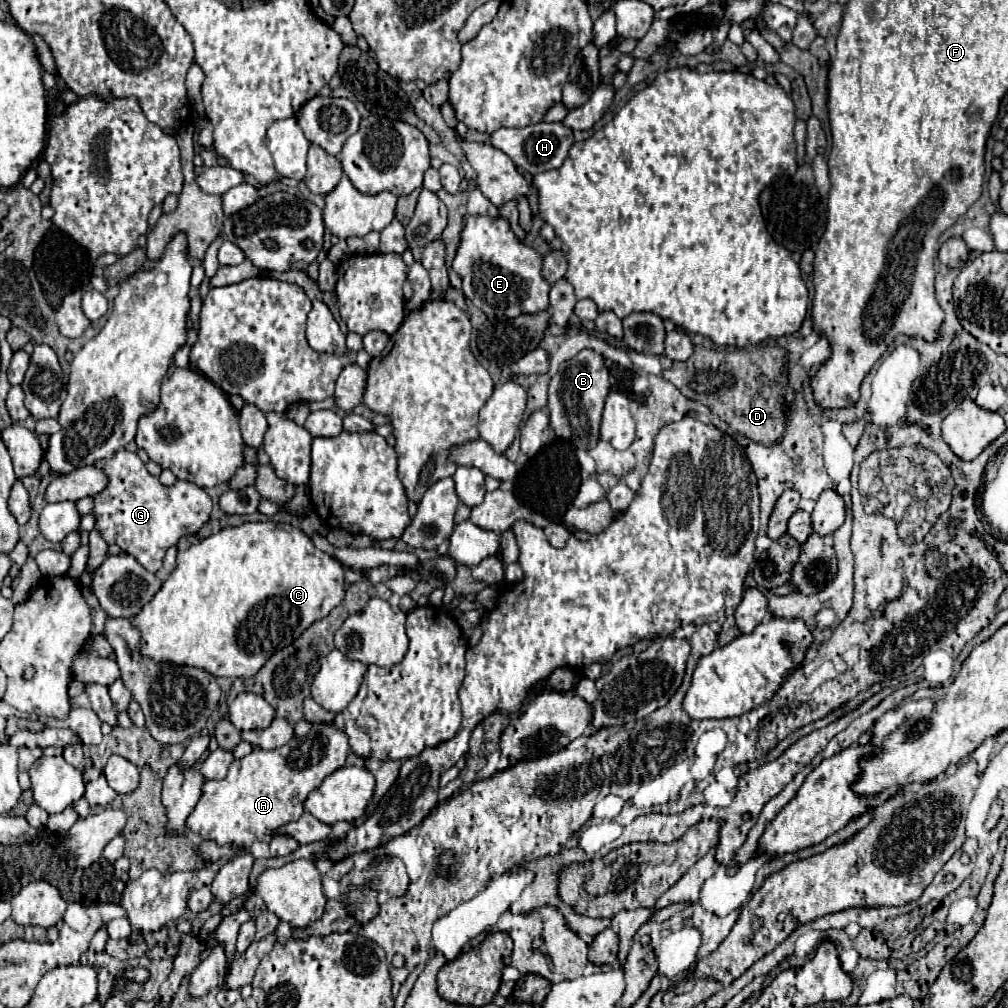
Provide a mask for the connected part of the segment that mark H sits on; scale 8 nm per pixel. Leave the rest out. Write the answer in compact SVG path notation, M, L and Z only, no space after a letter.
M539 122L525 128L499 128L487 134L487 144L503 150L515 162L515 166L527 170L529 174L537 174L549 168L559 168L563 164L573 144L573 132L571 128L565 128L561 122L553 122L553 124Z

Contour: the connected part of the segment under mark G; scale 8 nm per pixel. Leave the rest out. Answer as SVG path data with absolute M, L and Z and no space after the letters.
M117 450L111 458L103 458L95 466L101 468L109 480L105 490L93 496L95 530L107 544L117 544L149 572L161 568L169 546L175 546L179 538L187 534L199 532L199 528L209 520L211 498L203 488L183 480L173 486L163 486L157 476L147 472L135 452Z

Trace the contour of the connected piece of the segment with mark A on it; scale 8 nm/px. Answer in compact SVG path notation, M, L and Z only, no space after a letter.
M301 720L295 724L295 736L289 744L275 750L254 748L239 762L233 760L223 780L207 780L185 826L203 840L213 840L219 846L231 844L247 850L255 840L271 842L277 836L277 828L303 814L307 794L319 788L325 776L345 766L347 754L349 742L341 728L335 724L311 724Z

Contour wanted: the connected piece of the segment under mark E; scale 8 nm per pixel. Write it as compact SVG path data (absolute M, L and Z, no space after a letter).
M467 216L463 236L461 236L461 246L459 246L457 256L453 260L453 270L463 280L463 294L477 308L481 308L487 316L517 318L519 314L543 312L549 306L549 288L551 286L541 276L541 258L533 248L517 242L507 218L489 220L489 216Z

